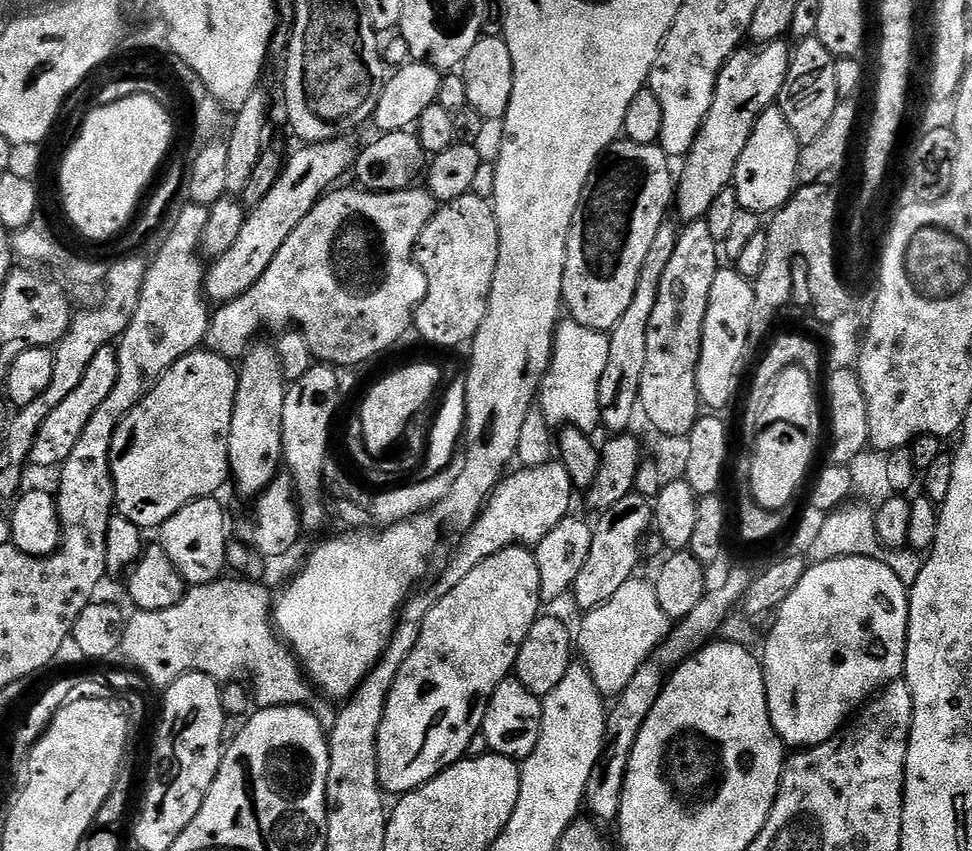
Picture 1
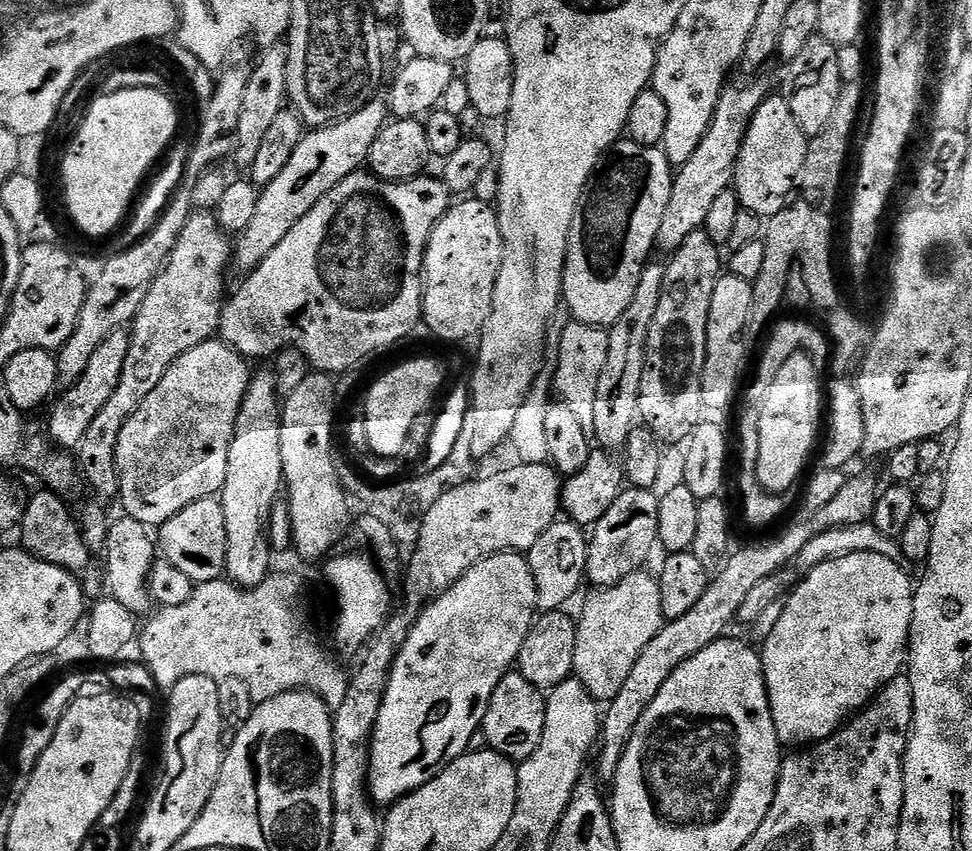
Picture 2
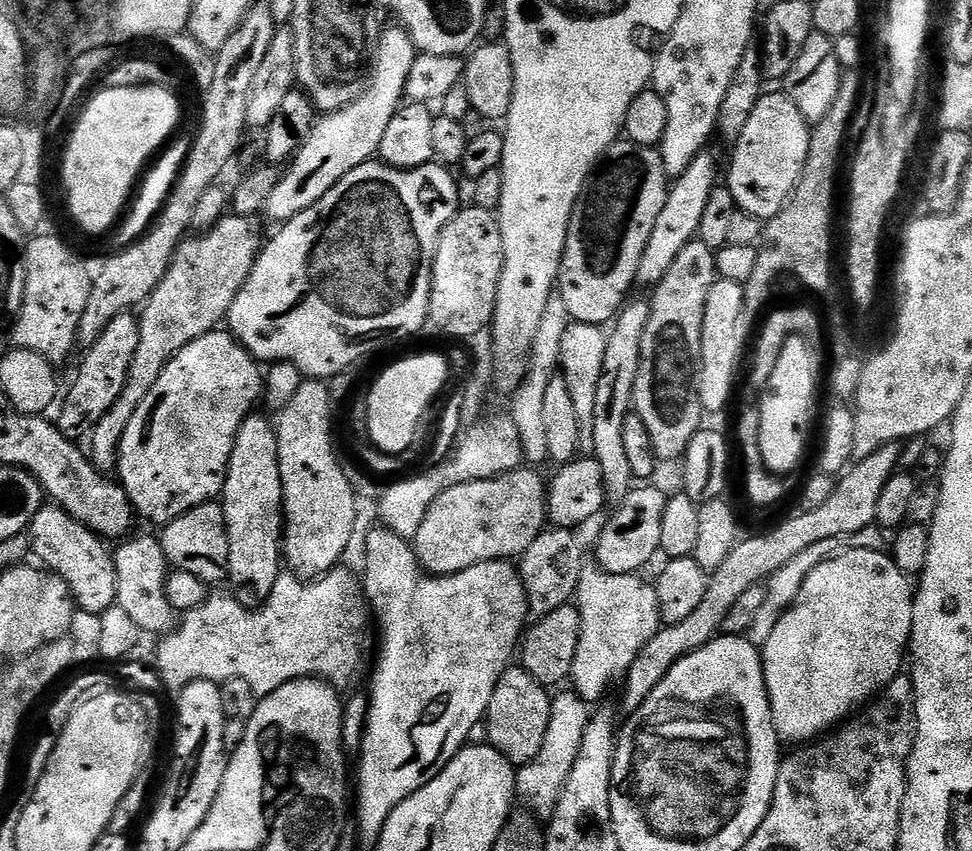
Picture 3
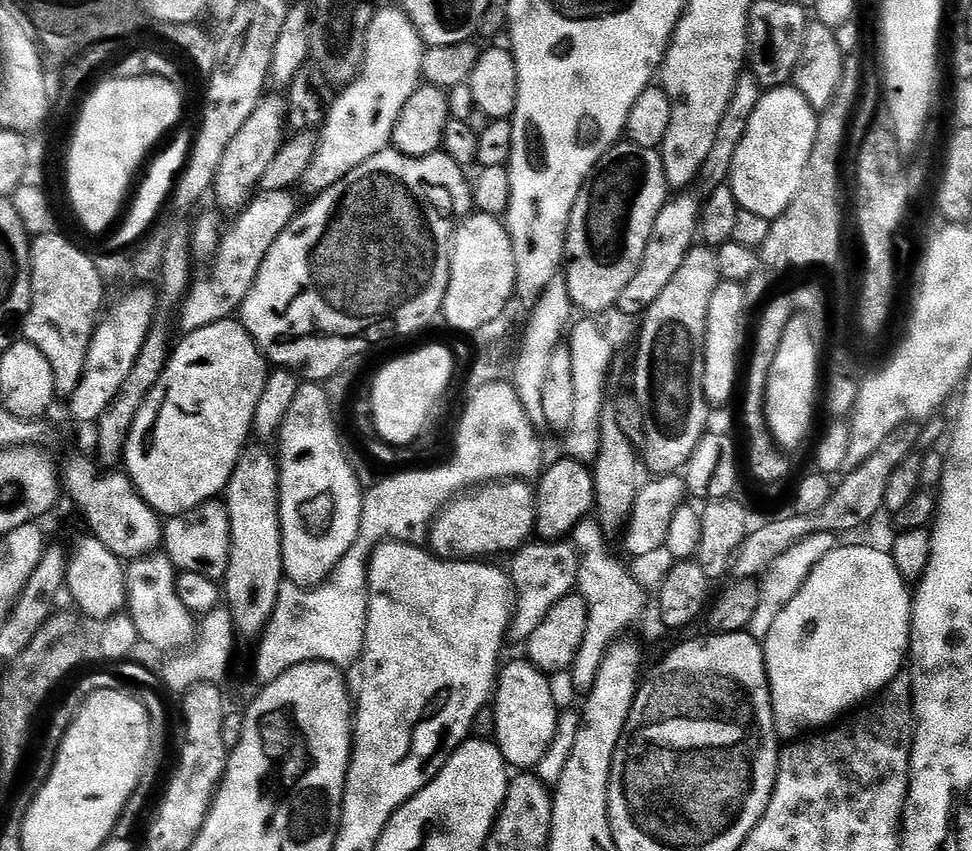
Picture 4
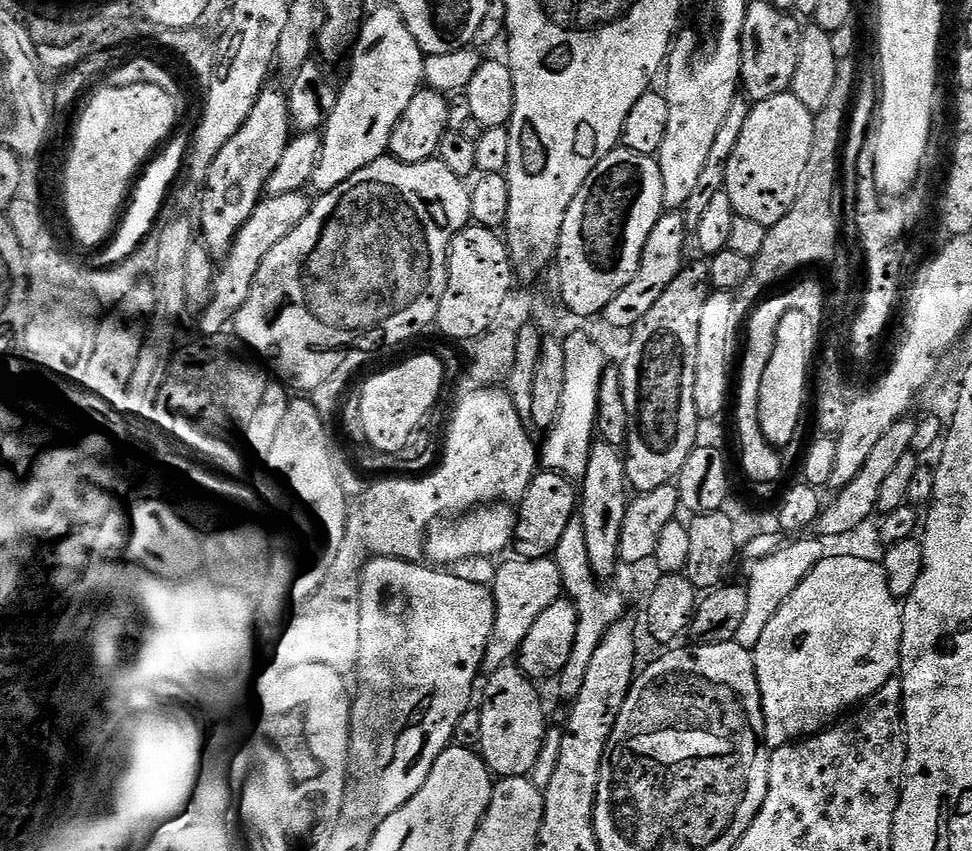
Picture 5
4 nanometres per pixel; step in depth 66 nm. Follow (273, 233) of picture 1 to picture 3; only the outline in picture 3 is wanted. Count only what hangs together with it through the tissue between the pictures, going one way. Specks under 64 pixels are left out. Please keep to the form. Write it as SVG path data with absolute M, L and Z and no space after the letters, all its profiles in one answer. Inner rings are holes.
M395 27L386 29L380 36L380 45L377 48L375 45L374 67L371 69L364 93L354 102L350 102L350 106L337 112L329 112L323 118L317 119L312 126L312 132L306 137L304 144L292 156L287 165L288 173L285 176L283 173L277 179L264 209L265 216L278 222L277 224L287 223L302 210L309 209L314 203L320 201L339 180L346 178L346 174L350 174L350 170L369 163L379 153L380 146L384 142L386 126L390 126L394 114L399 112L402 107L402 101L405 99L406 78L410 74L410 66L414 66L418 55L414 42L408 37L403 27Z

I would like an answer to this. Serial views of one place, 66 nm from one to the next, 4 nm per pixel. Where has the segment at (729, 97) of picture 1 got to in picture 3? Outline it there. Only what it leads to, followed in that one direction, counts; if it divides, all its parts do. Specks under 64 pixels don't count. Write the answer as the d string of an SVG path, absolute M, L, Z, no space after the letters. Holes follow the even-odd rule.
M705 150L698 154L686 170L686 174L675 177L674 183L668 189L666 206L662 206L662 214L658 214L658 222L654 222L654 231L650 234L650 242L646 242L646 250L642 254L642 262L638 266L636 284L639 287L655 289L657 284L666 278L666 270L674 266L674 258L691 240L697 239L702 226L702 213L706 210L706 201L712 191L718 187L722 176L722 164L711 156L711 151Z

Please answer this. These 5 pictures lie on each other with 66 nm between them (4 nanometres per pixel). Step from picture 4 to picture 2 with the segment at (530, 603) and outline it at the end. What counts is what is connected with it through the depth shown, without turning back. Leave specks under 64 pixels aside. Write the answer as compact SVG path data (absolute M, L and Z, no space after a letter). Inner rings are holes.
M567 518L557 519L534 542L526 554L530 574L534 574L536 606L541 613L561 611L576 596L576 591L586 580L586 558L588 557L589 537L581 525L573 524Z

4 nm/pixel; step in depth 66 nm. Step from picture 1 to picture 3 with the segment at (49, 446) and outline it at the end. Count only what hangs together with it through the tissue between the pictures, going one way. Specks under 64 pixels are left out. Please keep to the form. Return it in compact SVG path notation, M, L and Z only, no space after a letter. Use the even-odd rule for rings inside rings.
M116 324L106 326L106 330L98 338L98 342L94 342L92 347L83 353L84 361L80 364L80 373L76 376L76 381L72 384L72 389L68 392L68 397L64 400L64 409L60 412L60 420L58 419L58 427L65 436L69 438L80 438L83 434L91 433L93 426L102 418L102 414L106 414L114 406L116 399L122 394L124 383L128 377L130 370L130 362L134 360L134 350L138 350L139 335L132 336L116 336L118 330Z

